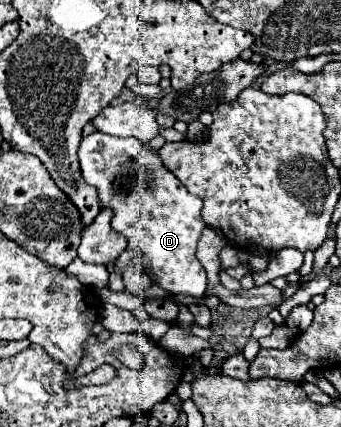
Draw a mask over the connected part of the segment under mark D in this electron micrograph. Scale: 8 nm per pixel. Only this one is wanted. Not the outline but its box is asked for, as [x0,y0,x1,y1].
[79,131,207,297]

